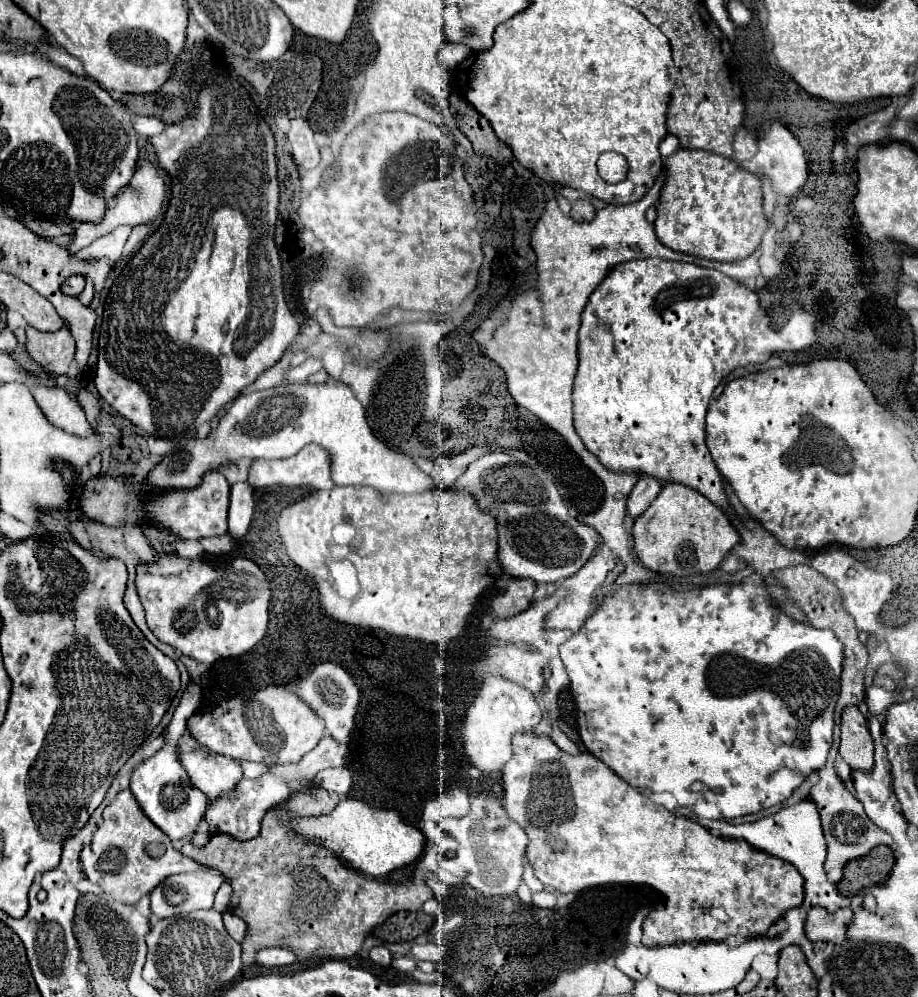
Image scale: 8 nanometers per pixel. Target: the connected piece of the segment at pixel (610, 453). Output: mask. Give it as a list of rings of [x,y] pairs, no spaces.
[[[629,260],[623,264],[617,264],[605,280],[591,292],[589,302],[581,314],[581,328],[579,328],[579,370],[575,376],[575,386],[573,386],[573,404],[575,404],[575,428],[583,440],[583,444],[597,454],[597,458],[609,466],[613,472],[635,472],[635,474],[649,474],[655,476],[663,482],[681,482],[709,500],[713,500],[719,508],[727,510],[729,502],[723,490],[723,478],[717,470],[717,466],[711,460],[711,454],[705,444],[705,414],[707,414],[707,404],[711,400],[713,390],[717,384],[735,368],[747,366],[747,364],[759,364],[765,362],[769,356],[775,352],[773,346],[775,332],[769,326],[769,316],[767,312],[759,306],[759,298],[753,290],[745,288],[743,284],[735,282],[729,276],[723,276],[717,270],[701,268],[695,264],[685,264],[685,262],[669,262],[669,260]]]

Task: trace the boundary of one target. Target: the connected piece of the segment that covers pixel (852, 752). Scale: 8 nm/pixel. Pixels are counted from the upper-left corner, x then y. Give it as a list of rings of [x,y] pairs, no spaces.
[[[857,706],[843,710],[839,754],[851,770],[871,772],[873,768],[873,738],[867,730],[867,718]]]

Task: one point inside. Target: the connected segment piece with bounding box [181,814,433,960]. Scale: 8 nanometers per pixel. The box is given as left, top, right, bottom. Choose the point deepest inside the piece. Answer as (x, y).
(294, 894)

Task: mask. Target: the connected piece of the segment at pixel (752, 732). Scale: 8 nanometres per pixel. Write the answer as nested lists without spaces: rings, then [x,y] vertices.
[[[751,574],[733,584],[709,584],[699,590],[661,590],[661,582],[627,584],[605,596],[597,612],[593,612],[579,632],[559,646],[561,660],[571,678],[571,692],[577,704],[577,728],[585,748],[605,762],[615,774],[635,788],[649,788],[651,792],[671,792],[681,808],[713,821],[739,818],[759,810],[767,810],[787,800],[805,778],[821,770],[833,742],[835,706],[839,698],[839,678],[843,672],[843,644],[831,630],[817,630],[805,622],[789,618],[773,602],[765,590],[761,574]]]

